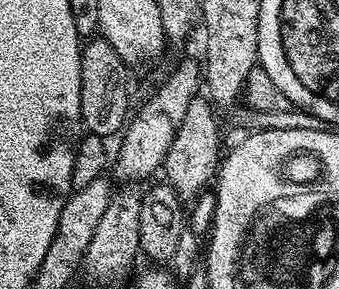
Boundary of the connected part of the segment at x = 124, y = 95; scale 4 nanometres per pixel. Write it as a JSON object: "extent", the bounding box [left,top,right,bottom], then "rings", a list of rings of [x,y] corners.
{"extent":[79,35,131,139],"rings":[[[97,35],[82,44],[79,107],[81,123],[86,134],[112,139],[125,129],[127,116],[130,114],[129,72],[131,72],[130,66],[119,55],[119,51],[115,51],[115,47],[111,47],[111,43],[105,41],[104,37]]]}

